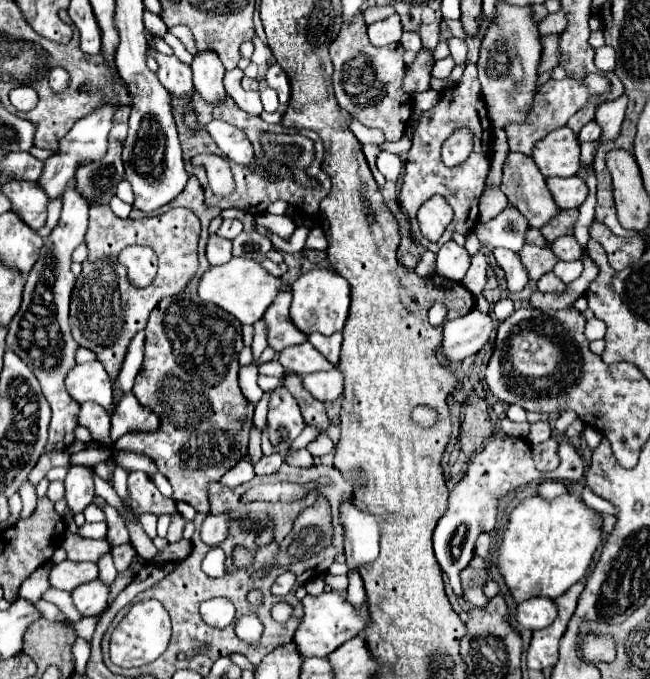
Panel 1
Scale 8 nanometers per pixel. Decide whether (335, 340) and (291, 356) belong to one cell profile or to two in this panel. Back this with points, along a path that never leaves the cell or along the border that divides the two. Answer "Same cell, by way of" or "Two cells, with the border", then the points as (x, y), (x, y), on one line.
Two cells, with the border (308, 340), (335, 366)

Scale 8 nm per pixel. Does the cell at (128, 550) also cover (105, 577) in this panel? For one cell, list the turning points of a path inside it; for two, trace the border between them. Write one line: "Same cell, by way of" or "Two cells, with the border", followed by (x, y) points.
Two cells, with the border (110, 552), (112, 554), (112, 559), (116, 571), (119, 574)

